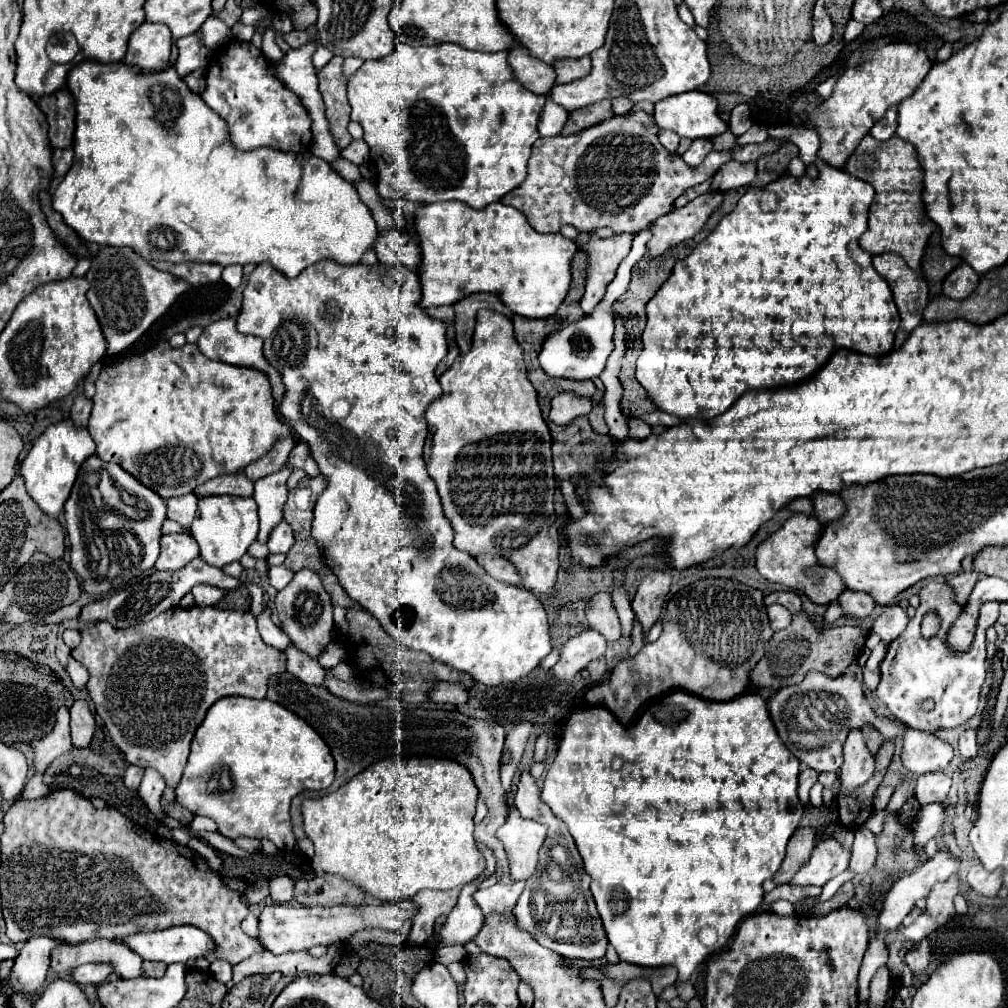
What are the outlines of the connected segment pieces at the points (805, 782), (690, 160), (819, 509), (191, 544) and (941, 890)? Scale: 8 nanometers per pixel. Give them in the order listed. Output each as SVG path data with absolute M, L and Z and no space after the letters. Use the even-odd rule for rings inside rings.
M803 767L803 771L799 773L799 799L803 805L809 803L809 789L817 783L817 775L819 773L809 767Z
M695 139L693 145L683 153L683 161L691 167L697 167L713 151L713 139Z
M825 491L813 493L811 501L813 501L813 507L815 507L815 517L821 523L833 521L843 513L843 501L833 493L825 493Z
M191 533L163 535L161 555L155 563L155 571L177 571L195 557L199 557L199 547Z
M953 875L945 883L937 883L931 889L931 893L927 897L927 913L931 913L939 925L947 923L955 915L953 899L957 893L959 893L959 877L957 875Z

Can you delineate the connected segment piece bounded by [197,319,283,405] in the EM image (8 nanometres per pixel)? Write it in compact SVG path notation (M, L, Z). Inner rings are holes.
M221 319L203 329L203 335L197 343L201 353L205 353L209 359L215 361L225 361L231 365L249 365L253 369L259 369L267 373L273 395L275 395L275 405L279 405L279 399L283 395L283 383L279 373L265 361L263 357L263 341L259 337L243 335L235 329L235 319Z

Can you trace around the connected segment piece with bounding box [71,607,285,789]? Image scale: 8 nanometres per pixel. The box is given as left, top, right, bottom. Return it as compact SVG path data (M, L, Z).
M215 607L167 609L147 623L127 629L115 629L107 621L81 627L81 643L71 655L87 667L87 693L91 695L99 717L105 723L113 743L125 753L127 763L141 769L155 769L165 779L165 785L175 789L183 775L189 743L205 719L207 709L221 697L241 695L263 699L267 693L267 679L285 671L283 651L267 645L255 623L251 611L223 611Z

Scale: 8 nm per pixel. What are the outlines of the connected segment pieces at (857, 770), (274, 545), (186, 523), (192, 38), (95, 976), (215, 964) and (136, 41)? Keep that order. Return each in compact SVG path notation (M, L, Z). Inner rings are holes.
M851 729L843 745L843 765L839 771L839 793L851 793L873 775L873 755L867 749L861 729Z
M281 521L273 531L271 531L271 537L269 537L269 553L283 553L287 555L289 549L293 547L295 543L295 537L293 537L293 529L287 525L287 521Z
M193 493L183 495L183 497L171 497L165 501L167 503L167 517L183 525L185 529L191 527L193 517L197 513L197 497Z
M199 33L195 35L189 35L189 37L183 37L179 41L175 41L177 47L179 47L179 57L175 61L175 69L179 73L179 77L185 77L197 69L203 69L207 67L211 55L213 55L213 49L207 49L207 47L201 47L199 43Z
M89 963L89 965L79 965L73 969L73 979L79 985L97 985L103 979L107 979L111 975L111 967L109 965L97 965L97 963Z
M213 959L209 965L209 971L221 981L221 983L229 983L231 979L231 963L225 959Z
M143 23L129 39L125 65L137 67L141 73L157 73L169 67L171 61L171 33L167 25Z

